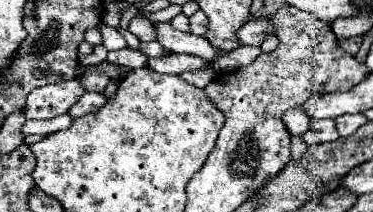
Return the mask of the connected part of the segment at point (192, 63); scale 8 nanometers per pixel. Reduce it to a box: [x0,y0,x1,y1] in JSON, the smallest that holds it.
[150,54,208,74]

